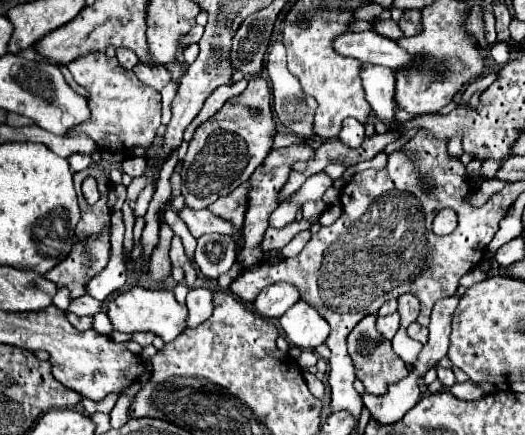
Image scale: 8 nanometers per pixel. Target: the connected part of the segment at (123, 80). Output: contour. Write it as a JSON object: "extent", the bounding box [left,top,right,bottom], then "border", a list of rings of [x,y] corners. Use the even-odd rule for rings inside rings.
{"extent":[67,52,161,152],"border":[[[91,52],[81,58],[75,58],[67,65],[75,82],[87,88],[91,120],[79,124],[69,134],[87,134],[95,140],[101,150],[127,152],[135,146],[149,148],[153,144],[155,132],[161,124],[161,94],[151,86],[143,84],[135,72],[119,66],[117,58],[107,58],[105,52]]]}

